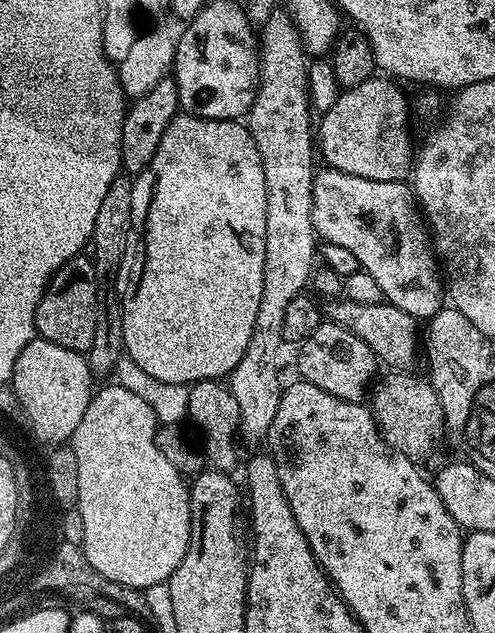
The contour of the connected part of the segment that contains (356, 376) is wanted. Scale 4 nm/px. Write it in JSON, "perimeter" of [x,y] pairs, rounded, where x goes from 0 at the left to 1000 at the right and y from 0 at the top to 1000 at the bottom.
{"perimeter":[[[655,504],[648,506],[642,517],[634,517],[634,529],[626,529],[626,536],[604,540],[600,551],[606,553],[598,558],[598,583],[606,588],[600,591],[612,600],[634,605],[634,611],[651,611],[651,618],[667,618],[667,624],[675,624],[683,630],[733,635],[745,626],[747,610],[762,594],[764,566],[758,558],[747,555],[747,548],[739,548],[739,542],[731,542],[731,536],[723,536],[723,529]]]}

